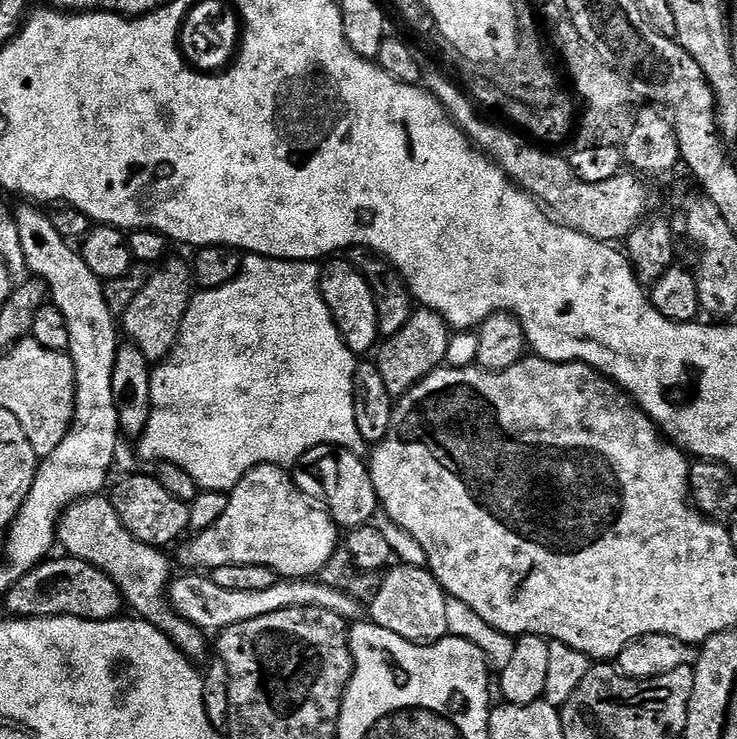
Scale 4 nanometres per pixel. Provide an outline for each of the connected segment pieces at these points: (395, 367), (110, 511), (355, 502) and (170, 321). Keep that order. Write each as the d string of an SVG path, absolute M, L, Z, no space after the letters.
M420 306L413 311L410 322L406 322L406 326L398 330L398 334L387 337L379 345L374 362L392 397L404 396L414 385L422 382L422 378L426 378L447 361L449 339L450 329L444 319L434 310Z
M107 495L86 496L65 508L58 525L58 544L67 555L90 562L106 573L120 588L127 607L133 608L139 619L162 630L162 634L169 636L176 649L189 660L200 662L208 648L210 652L210 640L204 629L179 616L168 600L168 586L174 576L172 564L168 561L169 553L146 542L138 542L138 538L122 526L122 518L118 518L118 510L114 510Z
M319 444L291 465L290 475L297 490L309 500L329 512L334 523L344 530L363 528L373 523L372 515L378 512L374 482L368 473L365 457L352 452L351 447L338 444Z
M168 258L155 271L149 275L142 290L134 294L134 302L130 302L122 318L122 332L138 346L138 350L142 350L142 354L146 354L149 362L163 362L180 337L180 327L194 295L194 281L191 267L185 261L183 264Z

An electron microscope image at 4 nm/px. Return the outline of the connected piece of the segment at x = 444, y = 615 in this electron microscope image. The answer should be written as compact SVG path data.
M393 567L381 579L378 594L370 602L371 623L413 642L435 642L444 639L450 632L448 628L450 600L444 587L427 567L395 568Z

